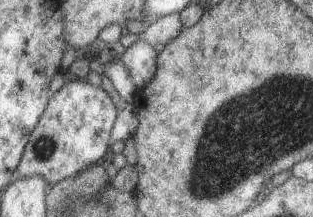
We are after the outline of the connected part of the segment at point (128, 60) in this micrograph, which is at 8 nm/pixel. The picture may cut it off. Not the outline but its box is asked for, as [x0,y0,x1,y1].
[122,39,157,91]

